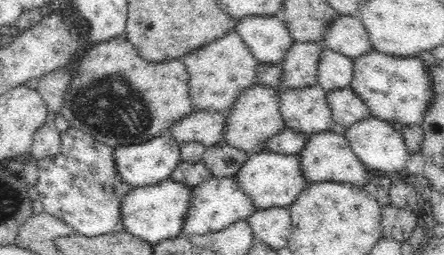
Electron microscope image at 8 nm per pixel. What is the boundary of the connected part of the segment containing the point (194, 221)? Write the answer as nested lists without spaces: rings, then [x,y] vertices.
[[[235,176],[211,177],[191,188],[191,197],[184,219],[182,235],[203,235],[221,231],[237,220],[246,220],[255,213],[251,198],[245,195]]]

